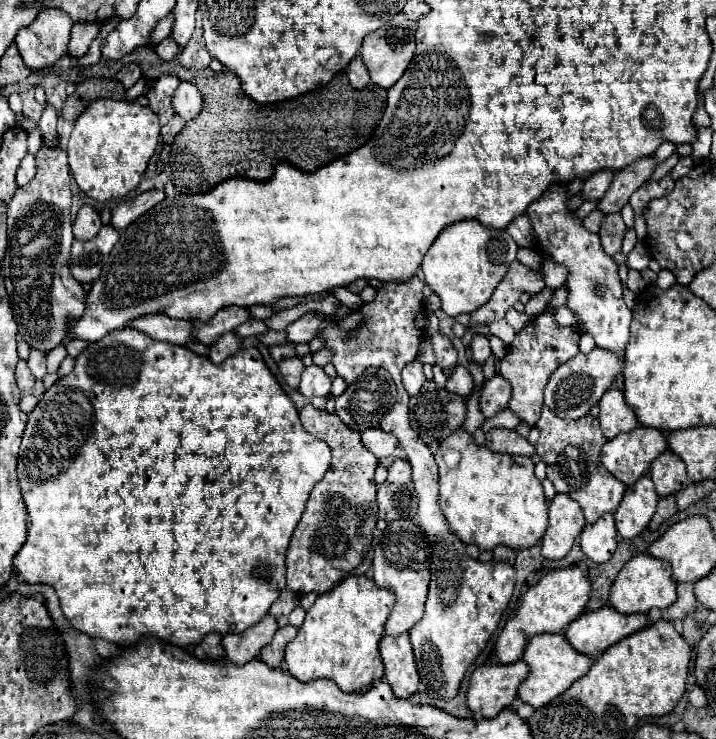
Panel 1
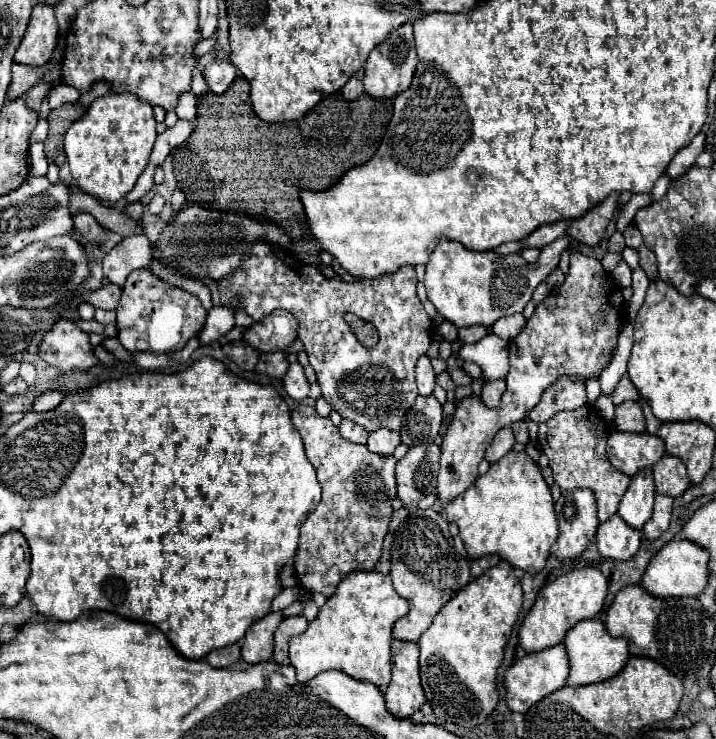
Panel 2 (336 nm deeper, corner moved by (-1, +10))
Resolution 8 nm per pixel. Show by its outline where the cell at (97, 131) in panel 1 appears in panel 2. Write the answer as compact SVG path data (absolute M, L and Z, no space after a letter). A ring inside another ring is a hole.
M111 92L97 98L85 116L73 122L65 134L63 150L75 184L99 200L121 200L129 190L133 190L137 178L145 170L155 136L153 108L135 94Z

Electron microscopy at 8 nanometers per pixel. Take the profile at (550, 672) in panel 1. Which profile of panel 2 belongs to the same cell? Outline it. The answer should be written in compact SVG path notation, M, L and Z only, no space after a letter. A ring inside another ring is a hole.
M589 618L589 620L577 622L565 636L563 644L565 644L565 648L569 648L569 664L571 664L569 684L571 686L605 682L613 676L617 676L617 672L621 672L631 658L629 642L625 642L625 638L609 636L603 618Z

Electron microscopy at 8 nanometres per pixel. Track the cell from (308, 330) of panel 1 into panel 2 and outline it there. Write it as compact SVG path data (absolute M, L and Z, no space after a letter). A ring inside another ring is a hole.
M269 314L245 330L243 340L261 352L285 350L297 338L297 322L289 314Z

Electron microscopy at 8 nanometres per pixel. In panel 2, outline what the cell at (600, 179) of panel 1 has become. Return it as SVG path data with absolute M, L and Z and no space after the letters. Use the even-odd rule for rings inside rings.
M555 222L555 224L543 224L539 226L533 234L529 234L527 238L523 238L523 248L543 248L549 242L557 240L559 236L563 236L567 230L567 222Z

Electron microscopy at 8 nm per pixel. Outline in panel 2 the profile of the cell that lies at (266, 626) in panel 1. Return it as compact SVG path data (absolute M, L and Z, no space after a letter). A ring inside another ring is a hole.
M269 612L265 618L255 622L245 636L241 656L247 664L259 664L273 660L273 634L281 624L281 612Z

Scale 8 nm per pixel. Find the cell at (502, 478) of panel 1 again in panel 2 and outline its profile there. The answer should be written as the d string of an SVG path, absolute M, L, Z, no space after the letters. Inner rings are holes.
M511 450L499 462L491 464L485 476L445 506L443 514L449 522L459 526L459 536L465 542L467 556L471 560L487 554L497 554L523 572L537 574L545 568L551 554L553 540L557 542L559 530L553 512L553 498L547 482L541 476L539 466L525 454Z

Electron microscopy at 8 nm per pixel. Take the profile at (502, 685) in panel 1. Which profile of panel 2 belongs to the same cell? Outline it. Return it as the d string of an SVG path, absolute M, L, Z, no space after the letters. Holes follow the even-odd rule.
M563 644L545 648L537 654L529 654L521 660L517 660L507 672L505 672L505 688L507 688L507 706L513 712L527 712L535 702L545 698L547 694L553 694L555 690L567 686L569 676L569 656Z

